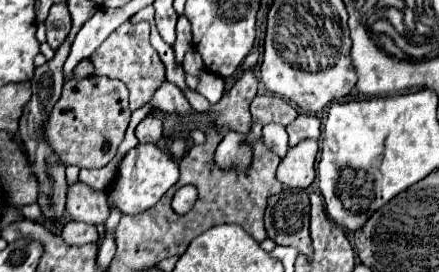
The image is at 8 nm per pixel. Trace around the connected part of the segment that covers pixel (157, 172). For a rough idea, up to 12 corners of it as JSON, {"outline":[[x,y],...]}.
{"outline":[[137,145],[107,193],[123,215],[151,209],[179,179],[157,145]]}

